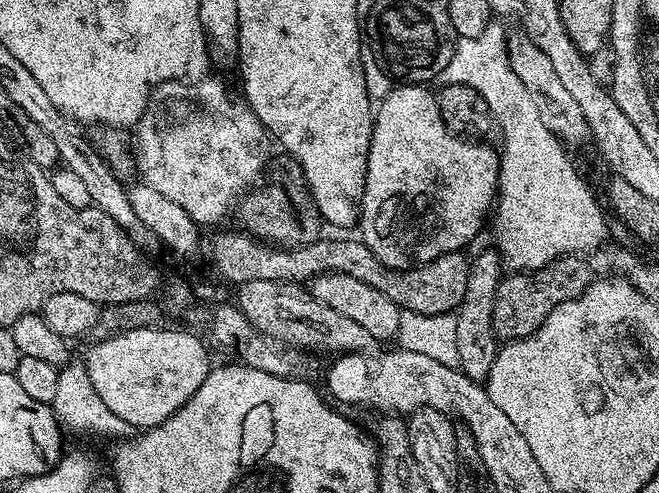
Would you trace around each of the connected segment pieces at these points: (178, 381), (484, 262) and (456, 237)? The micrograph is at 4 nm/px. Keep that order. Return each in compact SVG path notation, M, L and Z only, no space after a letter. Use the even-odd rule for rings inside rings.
M161 326L150 329L134 330L106 341L95 343L89 347L91 350L87 358L84 359L85 368L88 372L88 376L90 376L92 385L94 385L96 394L100 396L102 401L104 401L104 405L108 407L110 412L116 414L116 416L124 420L124 422L128 422L128 424L130 424L134 430L147 430L153 428L154 426L160 425L162 422L164 422L166 418L172 417L173 414L182 407L182 405L185 405L186 402L193 397L194 392L198 390L199 386L202 386L202 382L206 380L212 369L210 354L203 342L198 337L184 330L168 330L167 328L168 327L166 326Z
M499 251L480 252L471 257L466 278L466 295L462 297L454 315L457 320L455 363L461 372L477 382L487 381L496 361L498 341L494 334L494 294L502 279L502 261Z
M401 83L393 87L385 100L379 101L374 112L372 122L372 137L370 138L370 154L368 155L368 169L366 170L366 186L360 199L360 219L358 221L359 239L363 240L365 246L371 250L382 262L391 268L414 268L417 264L425 264L442 254L450 254L467 249L467 244L480 232L484 219L489 219L494 208L494 201L498 196L498 181L501 179L500 156L488 144L476 144L475 139L465 138L444 125L444 119L440 113L440 107L435 95L427 87L419 84Z

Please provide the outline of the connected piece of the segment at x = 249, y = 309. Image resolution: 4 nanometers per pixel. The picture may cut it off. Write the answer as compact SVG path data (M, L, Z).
M259 280L239 285L235 292L234 303L240 313L256 327L257 332L281 346L303 350L305 353L312 352L315 348L320 352L332 352L331 354L346 352L368 354L373 351L372 336L362 326L358 326L358 322L353 322L351 318L346 318L346 314L338 314L338 310L323 305L312 296L307 287L299 283L286 280Z

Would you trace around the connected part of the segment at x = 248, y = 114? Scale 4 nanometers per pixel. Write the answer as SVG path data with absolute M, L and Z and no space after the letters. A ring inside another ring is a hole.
M212 79L168 80L159 84L149 96L144 113L134 126L134 164L138 176L140 172L139 179L182 206L200 226L218 223L231 208L233 211L238 198L261 179L259 176L268 164L270 145L268 131L247 103L237 93L236 97L222 81Z

